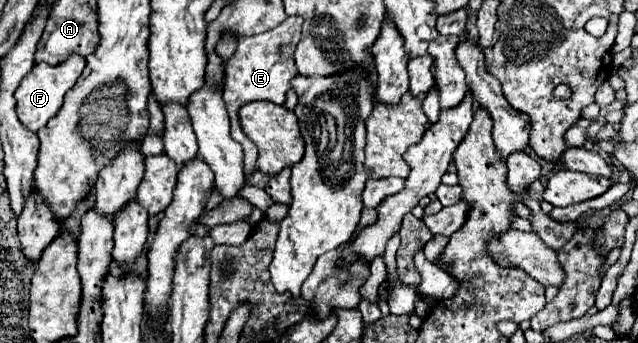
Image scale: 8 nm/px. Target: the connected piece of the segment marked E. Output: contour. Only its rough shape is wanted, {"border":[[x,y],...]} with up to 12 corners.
{"border":[[302,18],[240,36],[226,62],[222,100],[246,176],[256,146],[238,122],[252,100],[284,104],[298,74]]}

